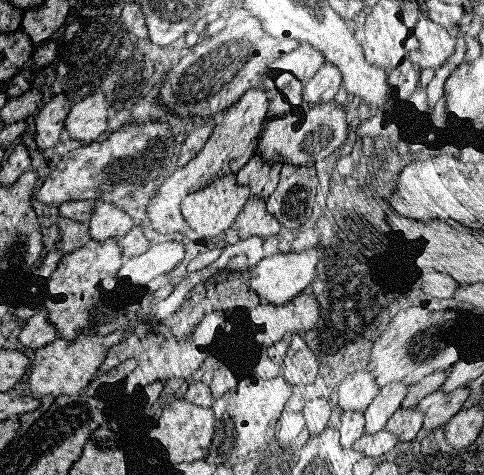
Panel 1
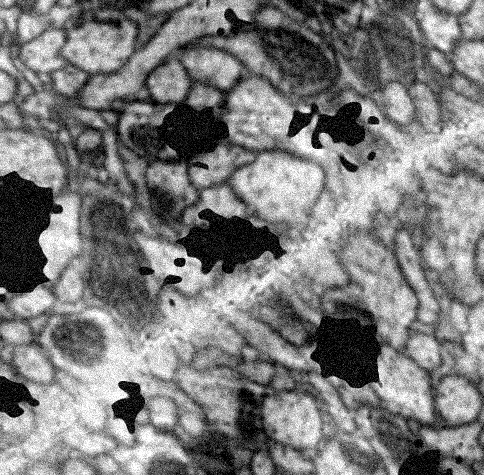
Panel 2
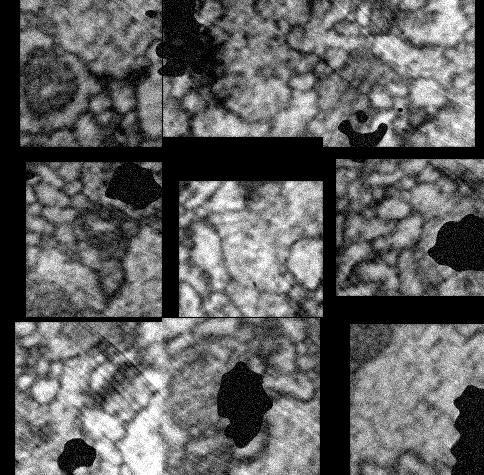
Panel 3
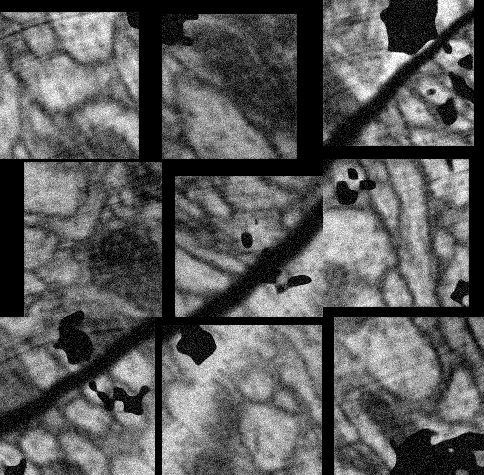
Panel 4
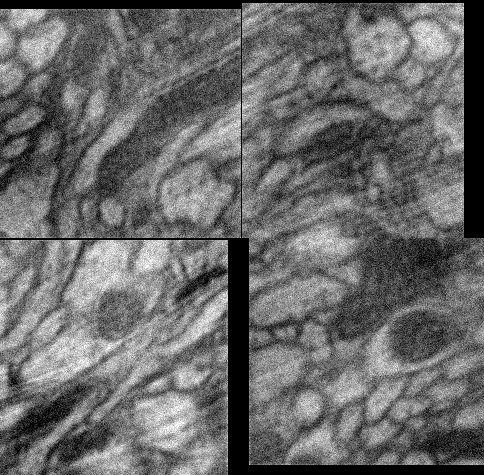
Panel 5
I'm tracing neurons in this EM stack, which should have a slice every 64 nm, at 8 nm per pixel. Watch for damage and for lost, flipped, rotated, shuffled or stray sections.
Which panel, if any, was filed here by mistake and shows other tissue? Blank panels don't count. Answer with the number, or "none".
3

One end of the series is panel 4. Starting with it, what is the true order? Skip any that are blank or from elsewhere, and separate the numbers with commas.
4, 5, 2, 1

